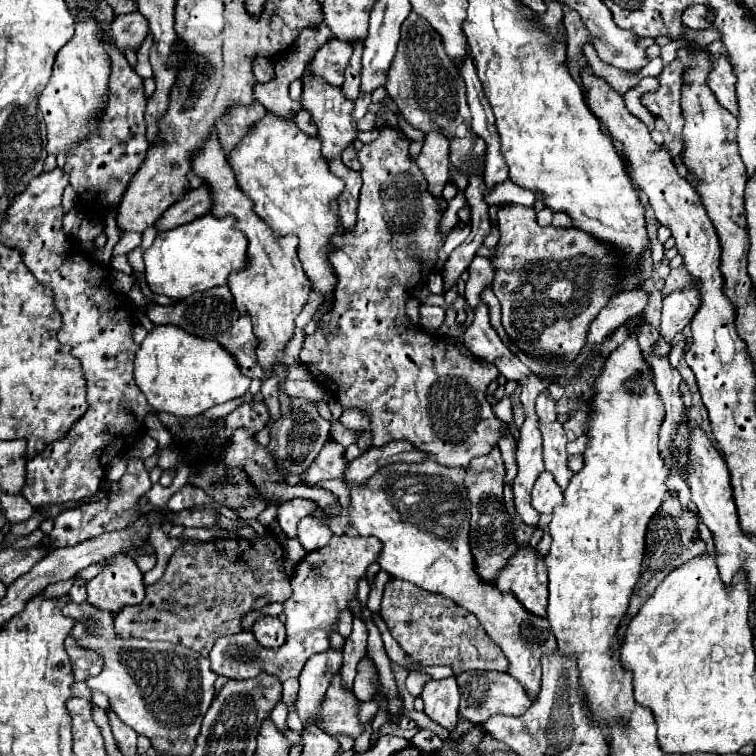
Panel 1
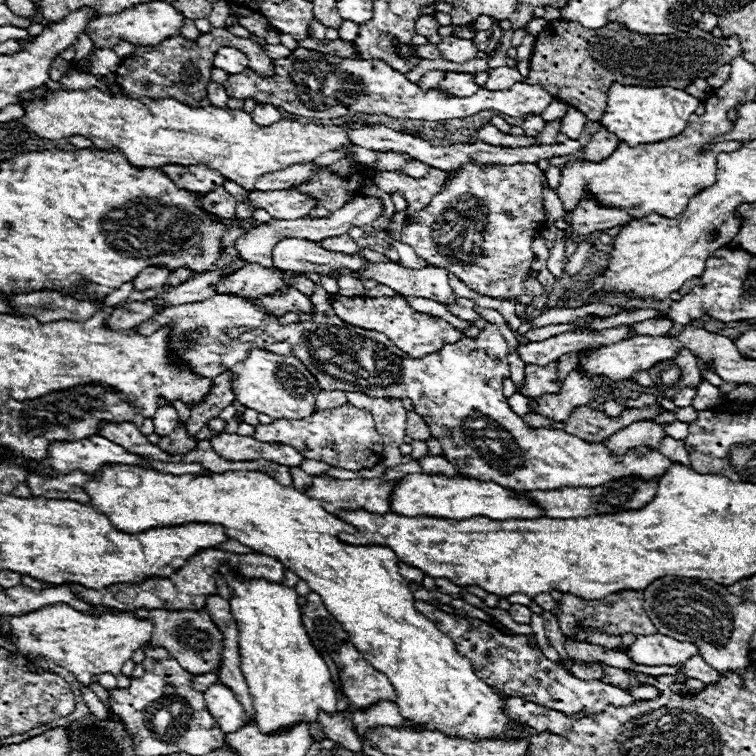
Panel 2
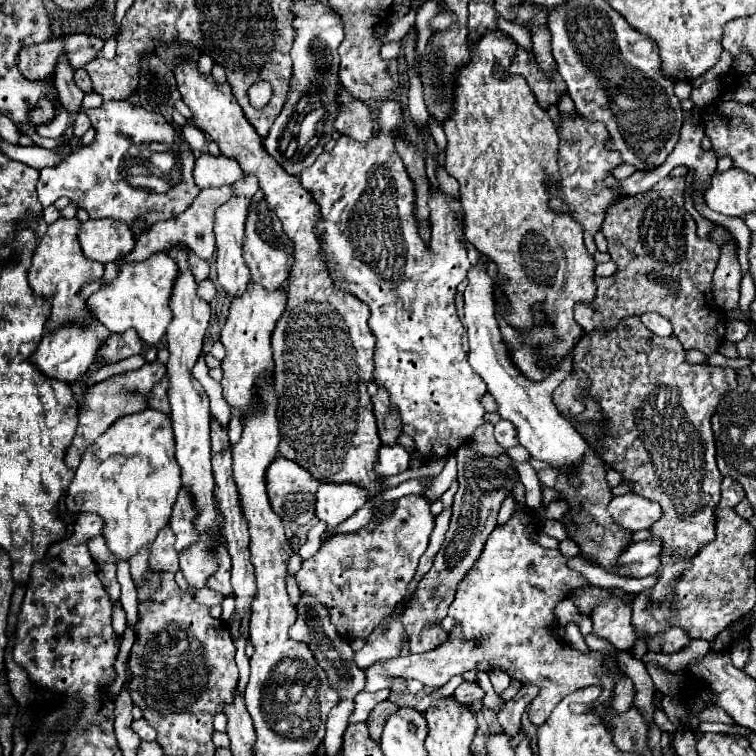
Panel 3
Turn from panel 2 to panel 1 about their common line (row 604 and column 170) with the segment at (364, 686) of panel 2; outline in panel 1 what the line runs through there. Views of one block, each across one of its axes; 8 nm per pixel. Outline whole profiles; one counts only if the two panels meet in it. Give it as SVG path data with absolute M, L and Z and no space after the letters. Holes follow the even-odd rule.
M216 286L212 290L206 290L206 292L196 292L196 294L184 298L180 302L174 302L172 306L152 304L148 308L148 318L156 326L172 324L172 326L178 326L184 332L196 336L196 338L220 342L220 346L224 346L224 350L228 350L234 356L234 360L238 362L242 374L248 376L248 378L266 380L270 377L270 372L265 371L262 366L258 366L256 360L258 338L252 330L252 322L248 322L248 316L242 316L232 308L232 294L230 294L228 286Z

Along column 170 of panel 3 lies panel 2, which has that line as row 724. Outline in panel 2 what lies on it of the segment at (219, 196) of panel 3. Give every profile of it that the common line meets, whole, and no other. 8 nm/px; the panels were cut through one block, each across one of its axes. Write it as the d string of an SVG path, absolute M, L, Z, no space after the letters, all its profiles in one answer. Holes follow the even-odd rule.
M212 684L204 692L204 700L206 700L206 706L210 708L210 714L214 716L214 720L218 720L224 734L234 732L248 722L240 702L224 684Z

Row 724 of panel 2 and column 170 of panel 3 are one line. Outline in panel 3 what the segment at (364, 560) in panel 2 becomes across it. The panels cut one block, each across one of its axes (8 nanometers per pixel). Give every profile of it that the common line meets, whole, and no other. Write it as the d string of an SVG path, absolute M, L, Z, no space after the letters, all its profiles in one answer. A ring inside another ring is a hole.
M146 408L142 412L124 416L114 422L88 450L82 454L80 466L76 470L76 476L68 488L66 496L66 508L70 512L92 512L98 514L104 520L102 536L110 548L110 552L116 556L116 560L130 560L138 550L150 542L156 540L156 534L168 526L170 510L174 506L176 494L182 488L180 480L182 472L178 462L174 460L174 438L172 438L172 424L168 414Z

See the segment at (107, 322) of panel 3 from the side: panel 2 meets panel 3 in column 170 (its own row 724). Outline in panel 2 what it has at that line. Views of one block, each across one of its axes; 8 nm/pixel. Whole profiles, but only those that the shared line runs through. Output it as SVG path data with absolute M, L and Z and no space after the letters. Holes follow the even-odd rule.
M222 564L218 568L222 578L228 582L232 590L230 598L230 612L234 616L234 622L238 626L238 652L240 652L240 670L244 674L244 680L248 684L252 704L254 704L254 722L262 728L264 734L276 732L278 728L288 728L298 722L310 722L310 732L316 742L322 738L322 726L318 724L318 710L324 710L328 714L336 712L336 684L332 682L332 674L326 666L326 662L320 658L320 654L310 644L310 638L306 636L306 630L300 620L300 606L298 606L298 594L294 588L288 588L284 584L272 584L268 580L242 580L236 576L232 568Z

